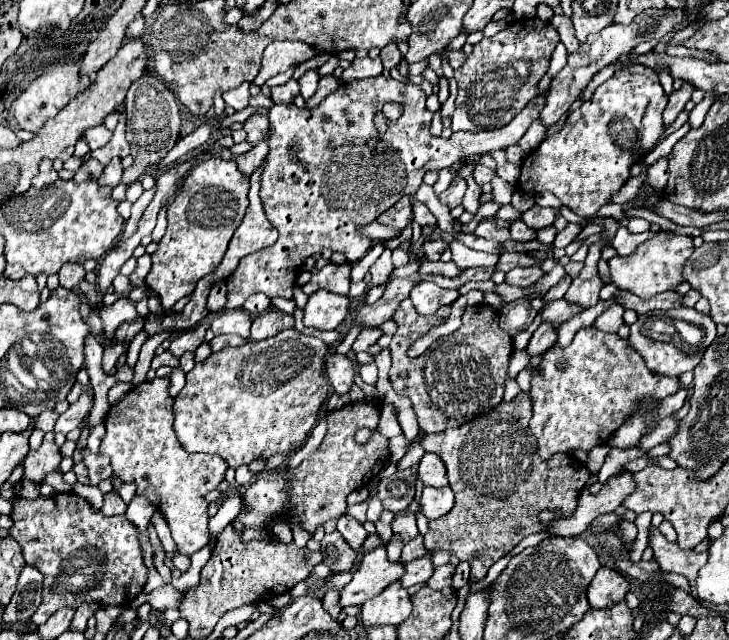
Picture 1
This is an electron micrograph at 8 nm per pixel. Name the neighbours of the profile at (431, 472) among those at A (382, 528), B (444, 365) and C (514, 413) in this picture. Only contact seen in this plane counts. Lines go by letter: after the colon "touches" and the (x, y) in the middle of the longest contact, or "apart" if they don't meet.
A: apart
B: apart
C: touches (443, 463)

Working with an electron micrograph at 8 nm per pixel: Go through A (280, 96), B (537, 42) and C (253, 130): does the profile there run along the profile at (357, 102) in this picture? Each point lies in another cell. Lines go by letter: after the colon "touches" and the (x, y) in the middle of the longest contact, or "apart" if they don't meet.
A: touches (283, 103)
B: touches (500, 126)
C: touches (268, 127)

